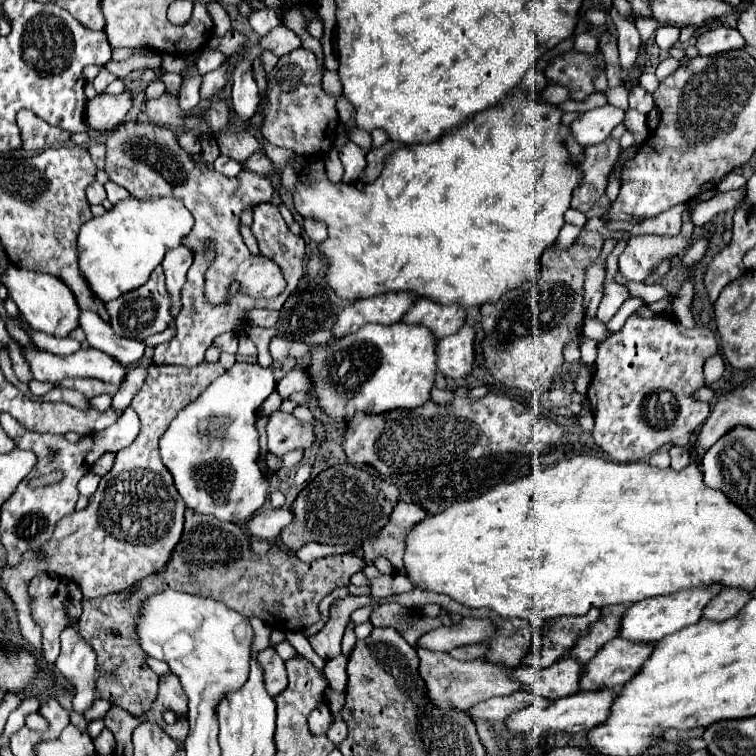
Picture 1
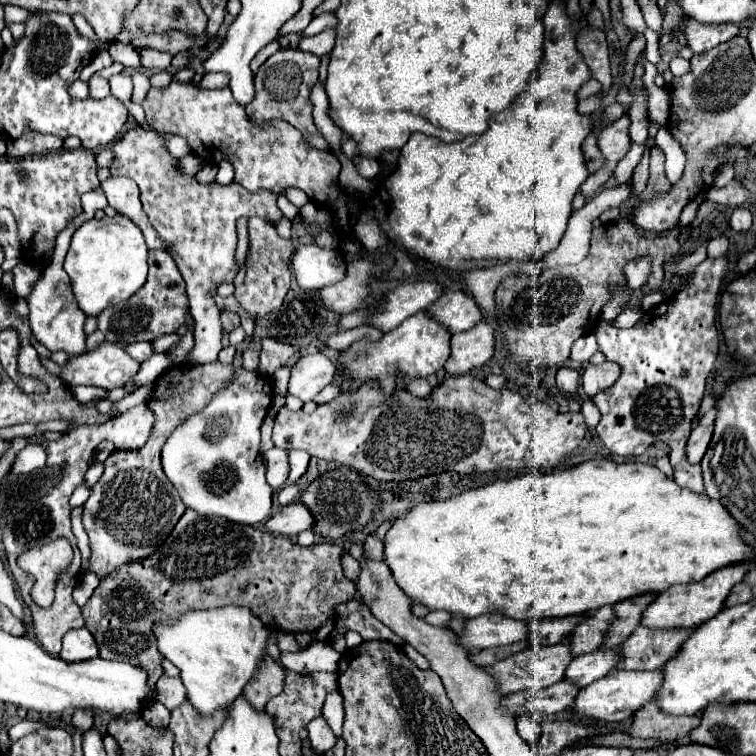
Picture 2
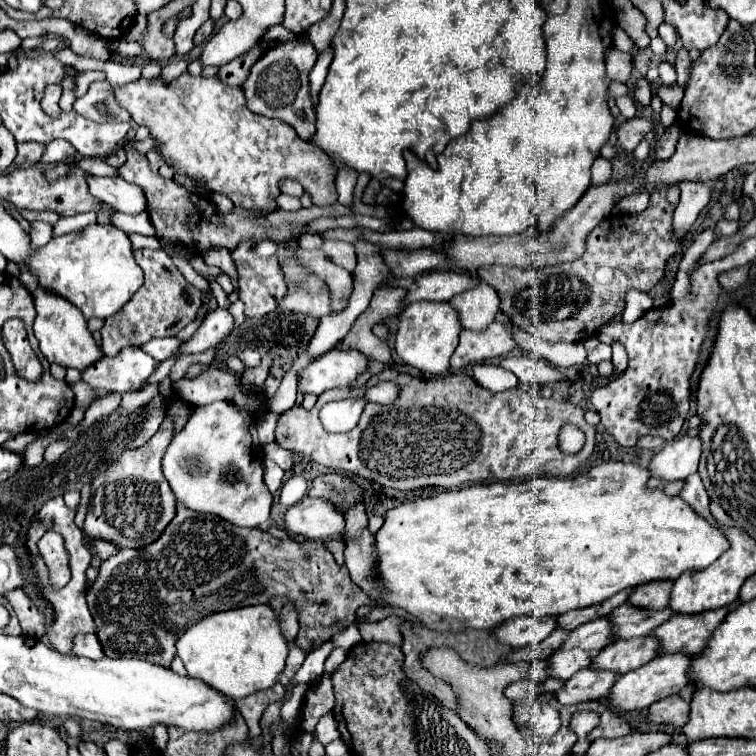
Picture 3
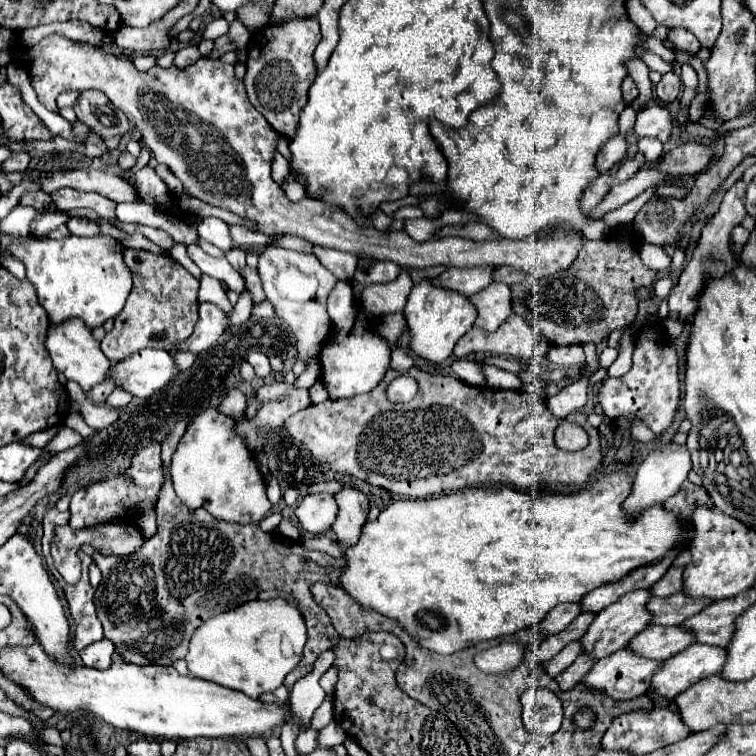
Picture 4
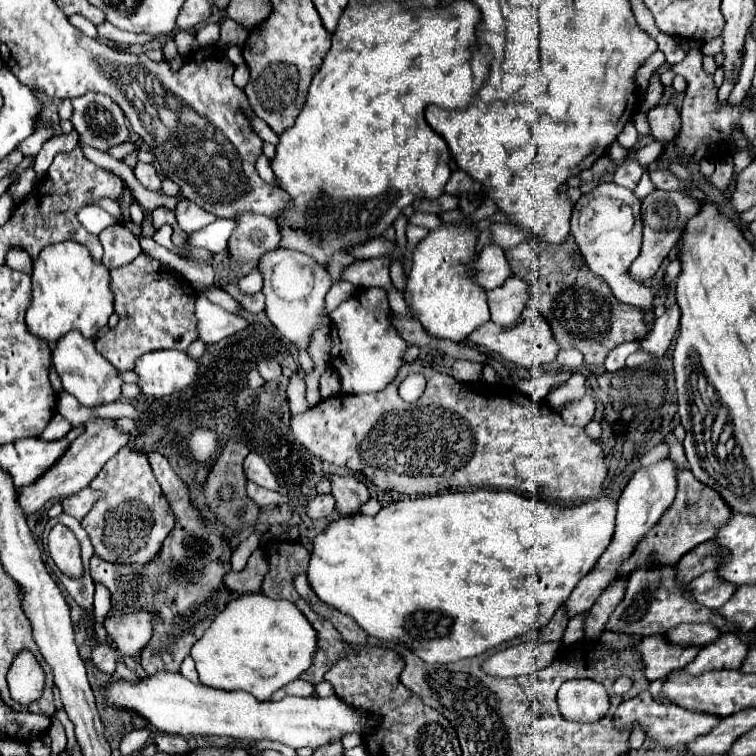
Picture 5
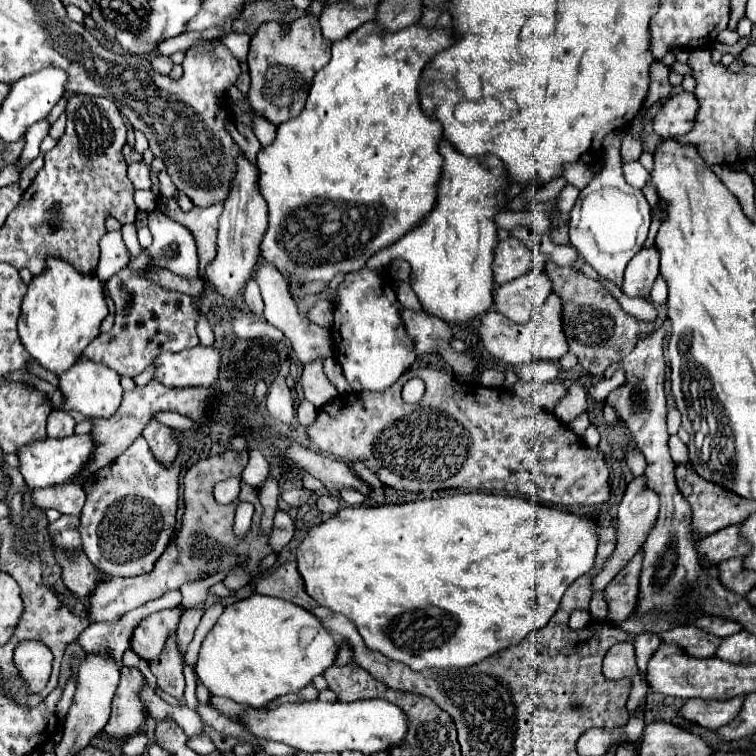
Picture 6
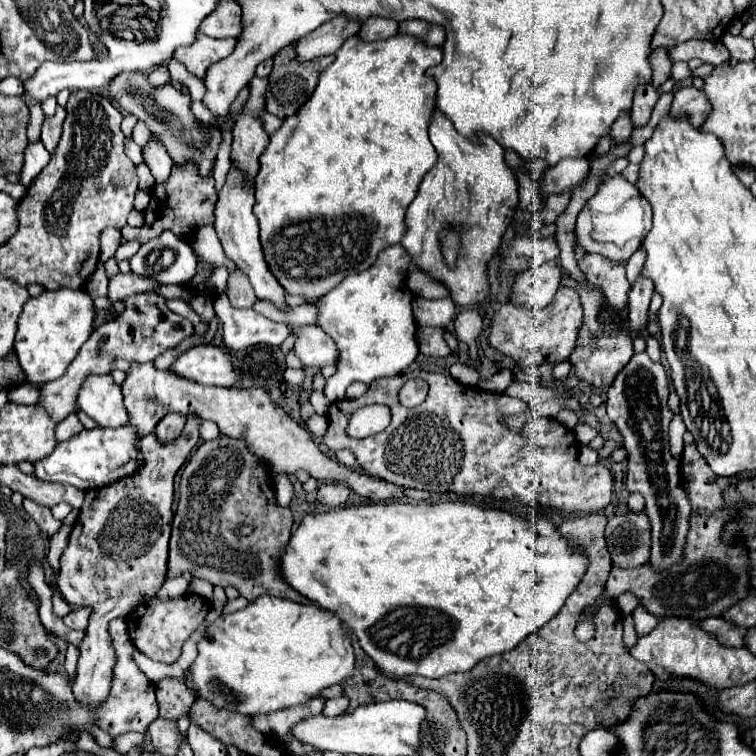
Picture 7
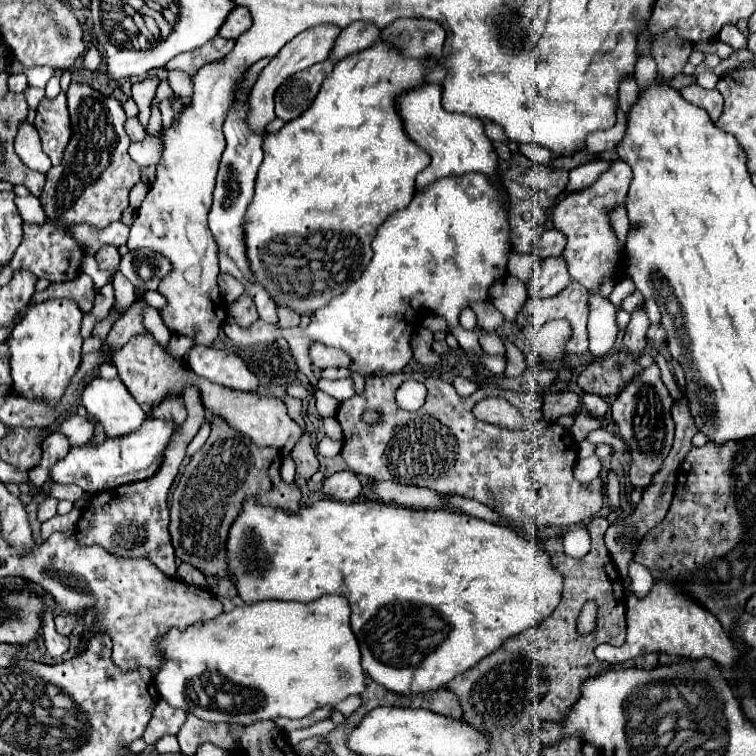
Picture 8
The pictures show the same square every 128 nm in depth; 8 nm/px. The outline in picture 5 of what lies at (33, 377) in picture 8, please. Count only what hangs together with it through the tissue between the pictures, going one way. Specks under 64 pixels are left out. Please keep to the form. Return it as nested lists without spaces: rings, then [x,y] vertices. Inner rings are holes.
[[[60,242],[44,248],[36,256],[32,270],[32,304],[26,312],[26,324],[32,334],[44,338],[48,344],[56,344],[56,340],[70,330],[80,330],[82,336],[94,338],[108,324],[112,312],[110,270],[94,260],[84,244]]]

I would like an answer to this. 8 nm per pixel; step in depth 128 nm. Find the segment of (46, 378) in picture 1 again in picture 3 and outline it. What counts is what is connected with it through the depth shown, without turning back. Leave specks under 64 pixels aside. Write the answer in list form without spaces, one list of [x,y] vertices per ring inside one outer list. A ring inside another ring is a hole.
[[[124,348],[116,356],[102,356],[92,368],[82,372],[82,380],[92,388],[124,394],[144,382],[156,370],[156,362],[140,348]]]

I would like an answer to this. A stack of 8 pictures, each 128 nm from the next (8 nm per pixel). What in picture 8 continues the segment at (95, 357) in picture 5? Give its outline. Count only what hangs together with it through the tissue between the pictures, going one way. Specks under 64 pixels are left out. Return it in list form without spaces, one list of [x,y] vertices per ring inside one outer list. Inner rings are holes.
[[[94,378],[82,392],[82,404],[106,430],[108,438],[134,432],[144,420],[144,410],[136,404],[120,378]]]

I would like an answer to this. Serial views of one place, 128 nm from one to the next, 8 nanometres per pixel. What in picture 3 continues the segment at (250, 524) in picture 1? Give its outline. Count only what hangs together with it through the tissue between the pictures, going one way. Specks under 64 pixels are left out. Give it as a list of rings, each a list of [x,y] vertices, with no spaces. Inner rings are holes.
[[[306,496],[286,510],[284,528],[290,534],[302,534],[308,540],[324,540],[332,534],[344,538],[344,516],[326,500]]]

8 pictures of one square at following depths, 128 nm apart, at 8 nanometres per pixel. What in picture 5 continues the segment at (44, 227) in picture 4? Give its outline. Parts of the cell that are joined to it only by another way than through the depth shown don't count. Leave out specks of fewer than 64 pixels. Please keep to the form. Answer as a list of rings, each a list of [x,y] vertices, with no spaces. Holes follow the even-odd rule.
[[[84,206],[78,212],[78,220],[80,224],[90,232],[90,234],[100,234],[104,228],[110,225],[115,225],[117,219],[110,214],[106,214],[102,208],[98,206]]]

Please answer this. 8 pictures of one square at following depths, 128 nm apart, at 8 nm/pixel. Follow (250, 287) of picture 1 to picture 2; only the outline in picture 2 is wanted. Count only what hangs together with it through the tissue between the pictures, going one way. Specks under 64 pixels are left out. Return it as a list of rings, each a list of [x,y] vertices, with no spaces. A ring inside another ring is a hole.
[[[136,126],[126,130],[112,146],[114,160],[110,166],[112,176],[128,176],[140,188],[140,200],[150,224],[156,228],[172,248],[174,262],[186,280],[186,292],[190,312],[196,322],[196,346],[190,354],[190,364],[208,364],[218,358],[222,350],[222,324],[220,308],[214,302],[216,286],[232,282],[238,274],[236,264],[236,220],[240,216],[266,216],[272,222],[282,218],[276,206],[274,192],[248,192],[244,186],[230,182],[222,186],[218,182],[200,184],[196,176],[186,176],[178,170],[178,158],[174,158],[164,138],[148,128]]]

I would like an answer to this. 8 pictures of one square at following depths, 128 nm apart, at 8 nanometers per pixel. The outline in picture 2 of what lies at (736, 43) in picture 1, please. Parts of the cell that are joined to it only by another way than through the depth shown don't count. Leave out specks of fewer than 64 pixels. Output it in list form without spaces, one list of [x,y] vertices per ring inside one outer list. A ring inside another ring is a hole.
[[[696,20],[686,22],[688,48],[694,54],[706,52],[708,48],[714,48],[716,44],[722,44],[738,34],[740,34],[740,28],[736,24],[700,24]],[[676,57],[670,62],[669,68],[673,76],[682,76],[688,72],[690,64],[688,60],[685,60],[682,57]]]

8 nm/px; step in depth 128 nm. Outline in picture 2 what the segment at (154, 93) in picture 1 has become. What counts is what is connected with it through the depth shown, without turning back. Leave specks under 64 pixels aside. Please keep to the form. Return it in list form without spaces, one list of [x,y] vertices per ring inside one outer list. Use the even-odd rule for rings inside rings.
[[[166,70],[166,72],[156,72],[156,74],[150,76],[152,88],[166,88],[166,86],[170,84],[170,80],[172,80],[172,72],[170,72],[170,70]]]

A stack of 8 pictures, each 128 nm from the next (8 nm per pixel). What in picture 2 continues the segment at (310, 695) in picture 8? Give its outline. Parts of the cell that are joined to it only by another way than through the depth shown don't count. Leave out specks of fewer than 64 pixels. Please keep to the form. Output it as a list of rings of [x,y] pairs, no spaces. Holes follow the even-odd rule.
[[[224,606],[224,608],[210,608],[210,610],[188,610],[180,614],[170,624],[154,624],[154,636],[160,654],[170,660],[178,670],[182,684],[188,690],[188,702],[200,714],[212,714],[218,708],[230,706],[244,690],[246,682],[252,678],[258,662],[266,654],[266,640],[270,628],[266,628],[248,608],[240,606]]]

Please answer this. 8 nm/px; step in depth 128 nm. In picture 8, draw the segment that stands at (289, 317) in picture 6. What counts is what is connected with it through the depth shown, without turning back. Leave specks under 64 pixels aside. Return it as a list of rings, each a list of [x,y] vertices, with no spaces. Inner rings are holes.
[[[234,100],[228,118],[224,122],[224,136],[226,136],[226,150],[222,154],[218,178],[216,178],[216,190],[214,190],[214,204],[208,216],[208,224],[212,230],[212,236],[222,252],[226,252],[236,266],[242,270],[242,274],[252,280],[252,270],[248,268],[246,248],[244,248],[244,212],[248,208],[248,202],[252,202],[254,196],[254,180],[258,174],[258,168],[262,164],[262,136],[250,132],[246,124],[246,112],[248,104],[240,104]],[[320,342],[310,346],[310,360],[316,368],[330,368],[330,366],[348,366],[350,364],[350,356],[346,352],[340,352],[338,348],[332,346],[324,346]]]

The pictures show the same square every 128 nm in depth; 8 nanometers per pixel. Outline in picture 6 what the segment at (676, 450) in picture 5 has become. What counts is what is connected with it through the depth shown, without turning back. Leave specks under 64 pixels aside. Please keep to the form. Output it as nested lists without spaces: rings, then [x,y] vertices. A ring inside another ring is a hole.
[[[670,409],[667,414],[667,430],[669,435],[674,435],[678,432],[679,427],[681,426],[681,414],[675,409]]]

